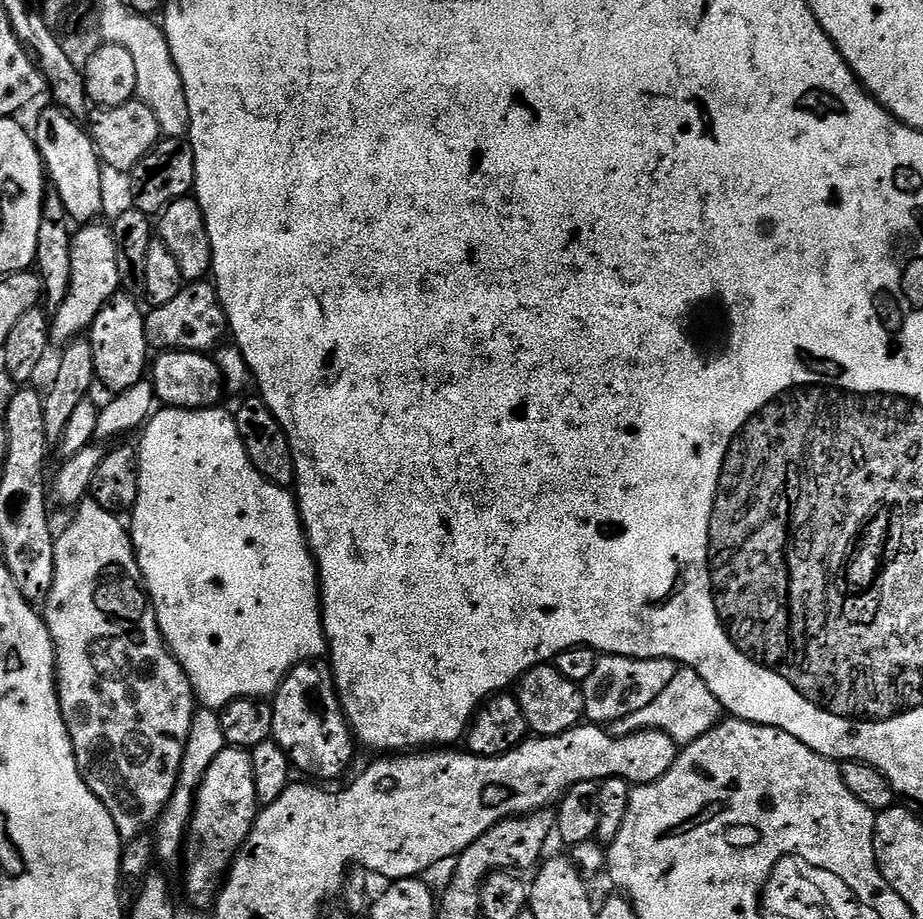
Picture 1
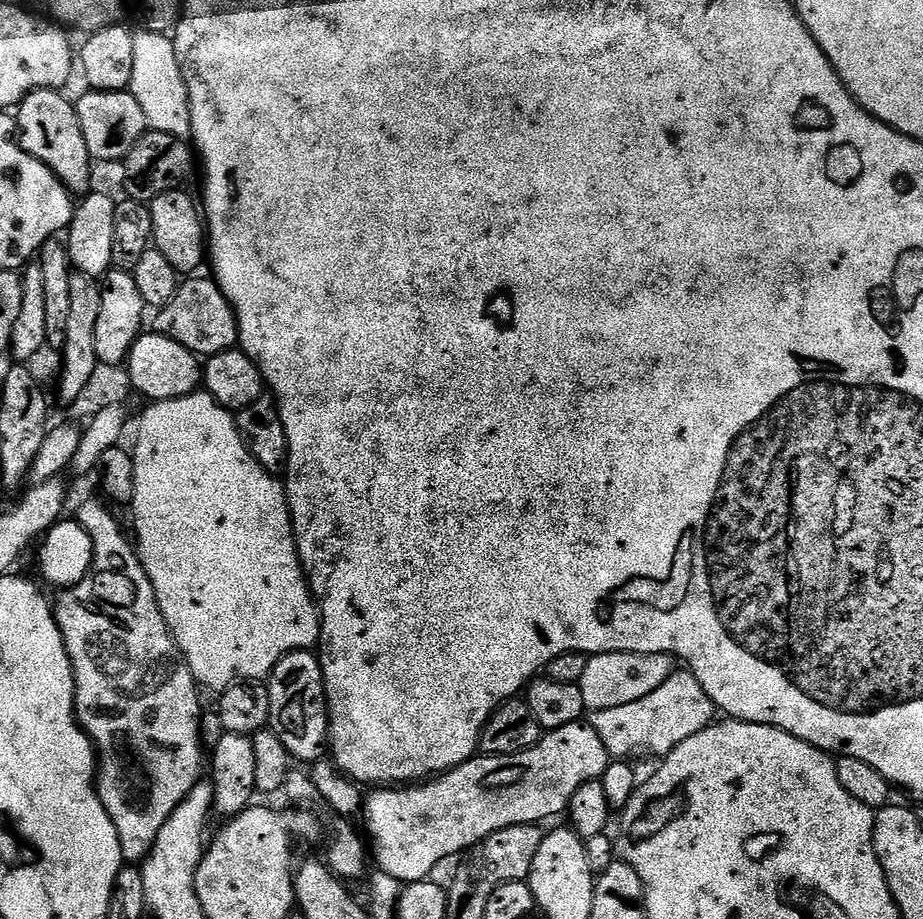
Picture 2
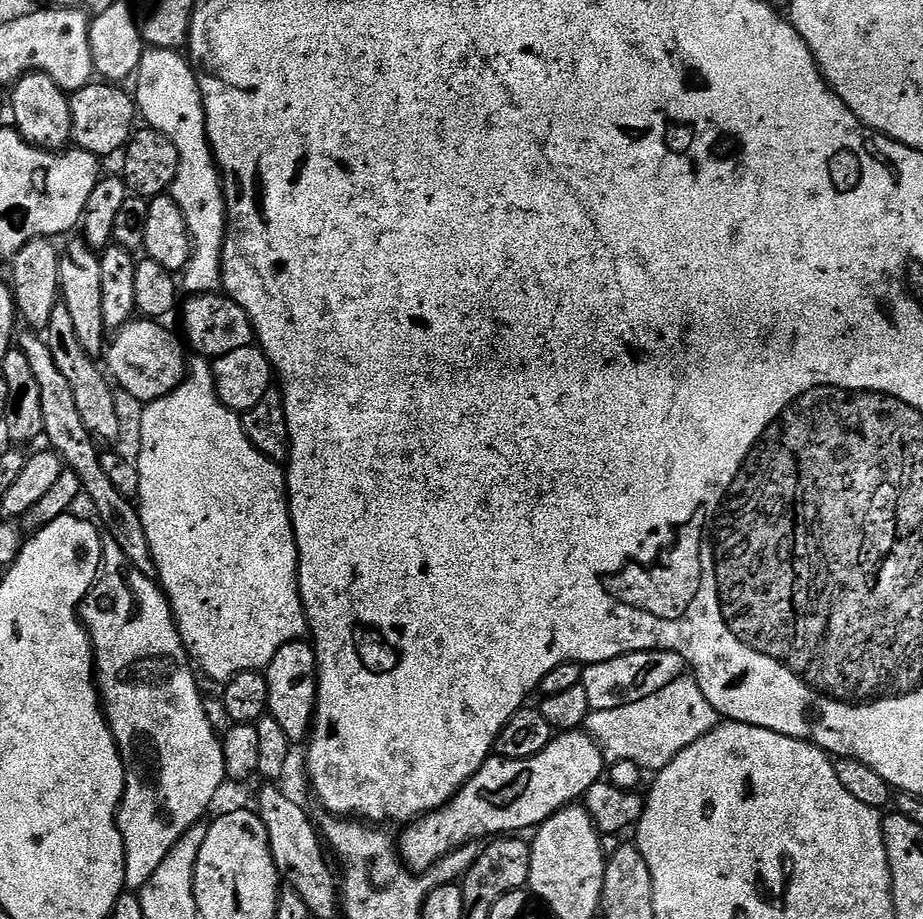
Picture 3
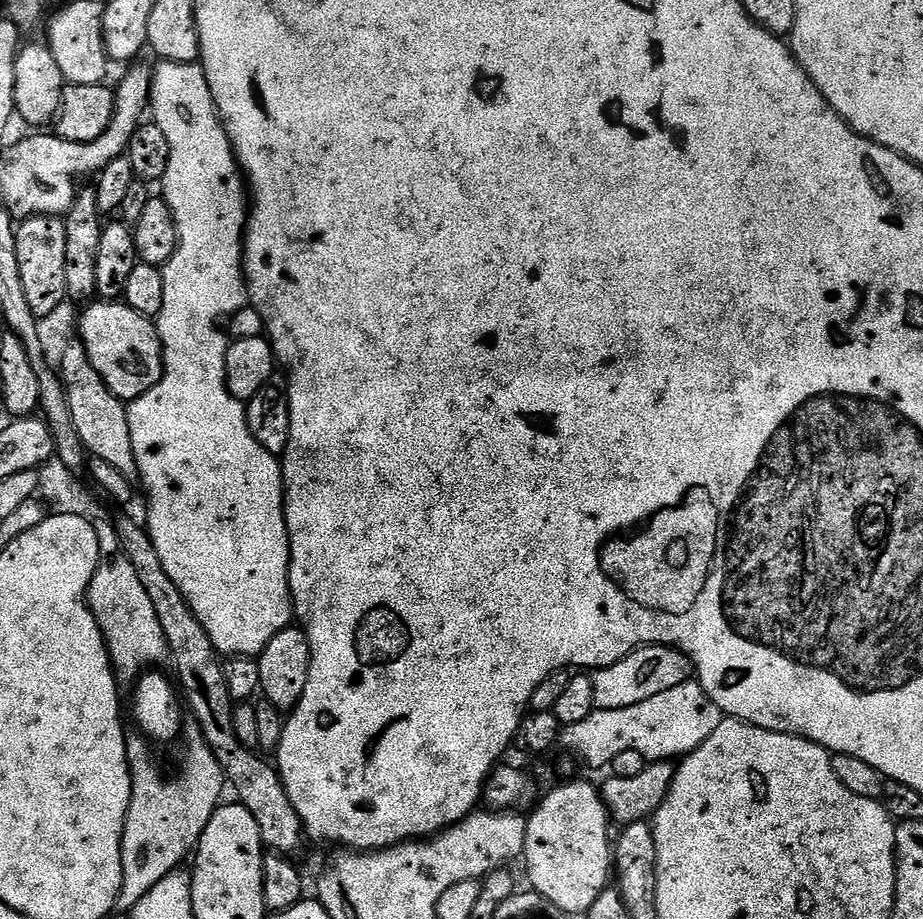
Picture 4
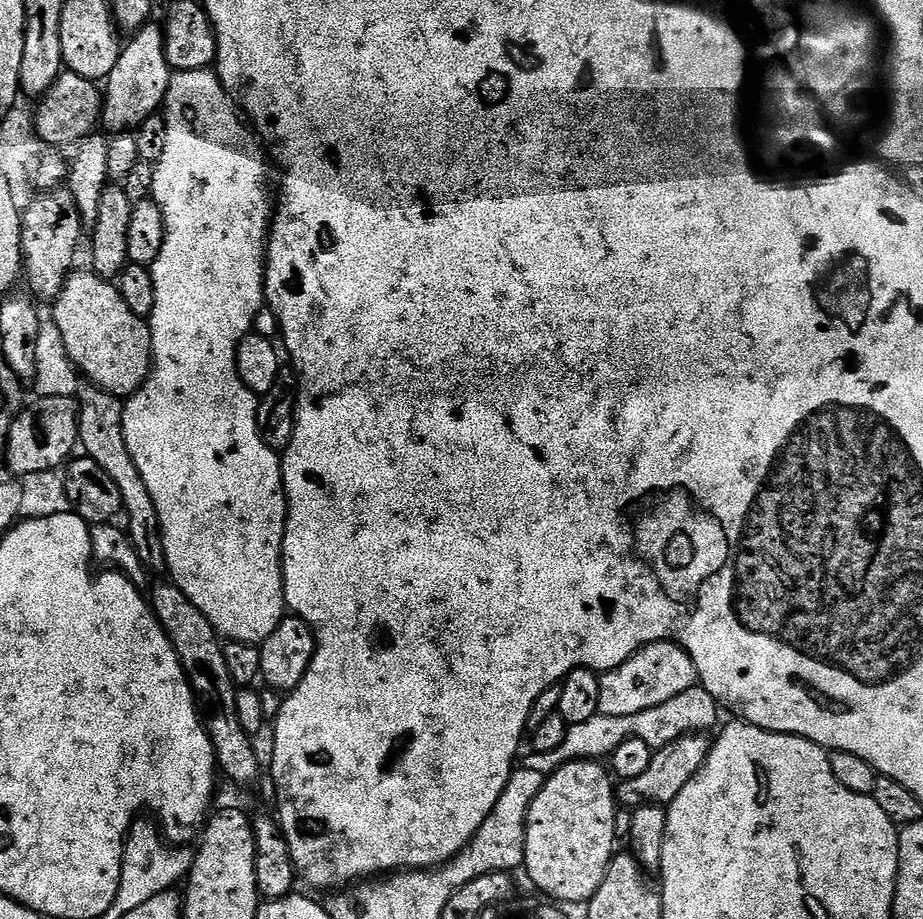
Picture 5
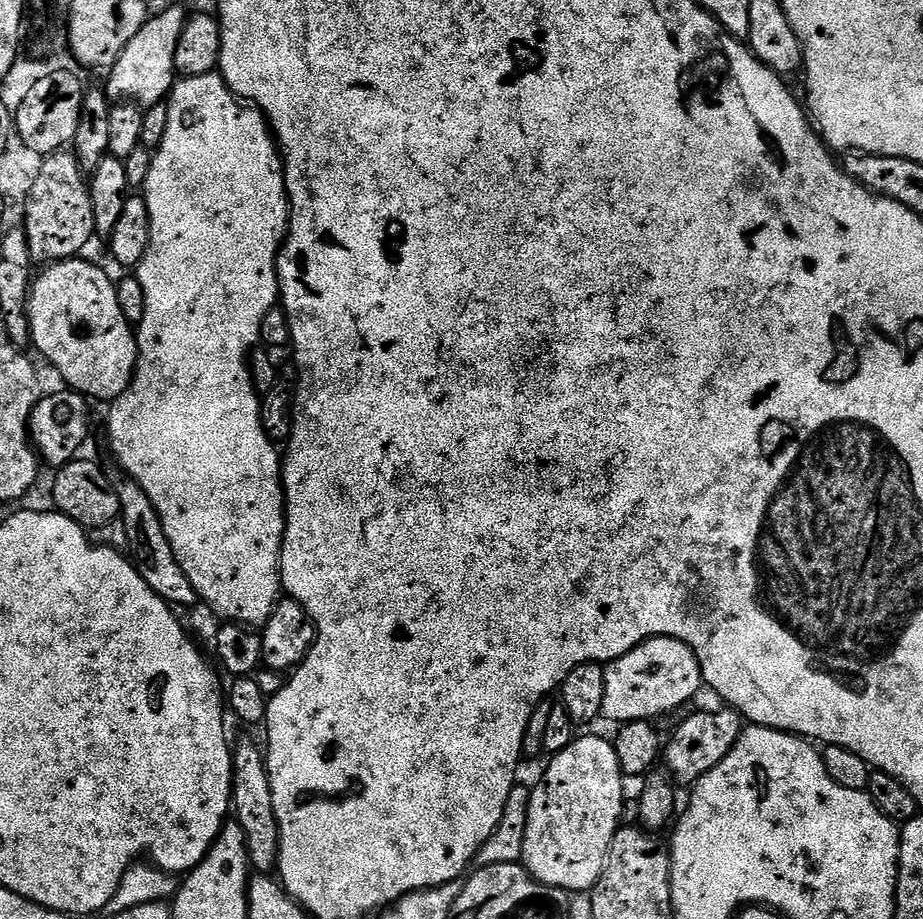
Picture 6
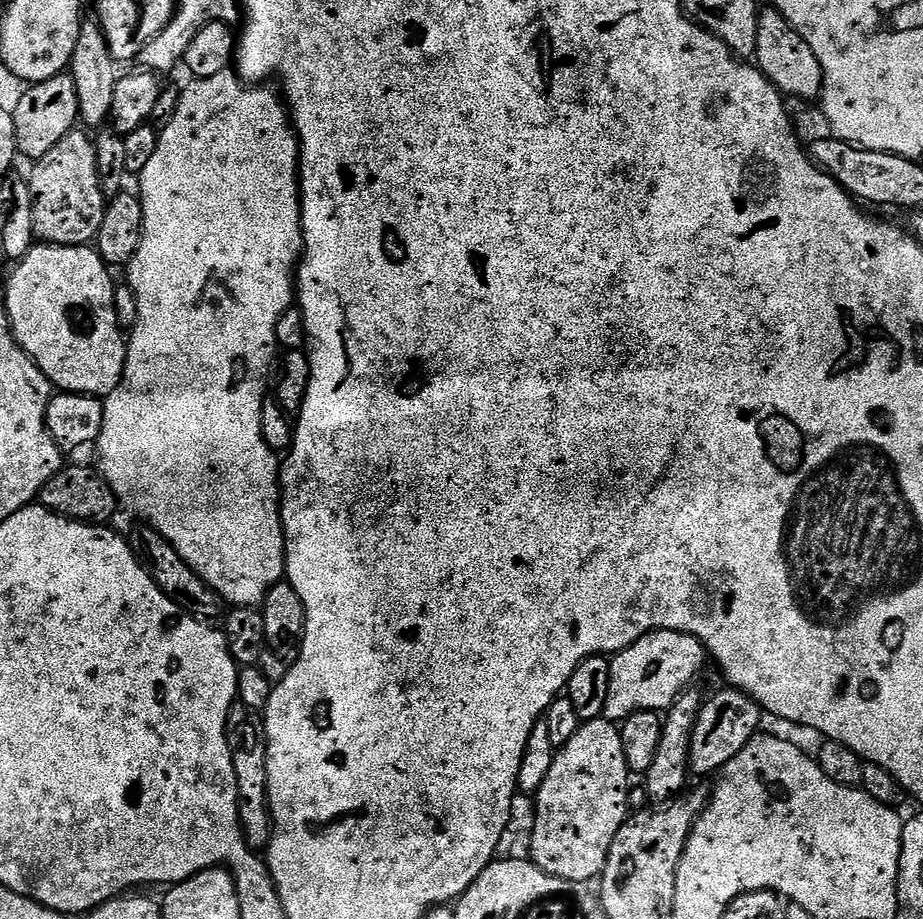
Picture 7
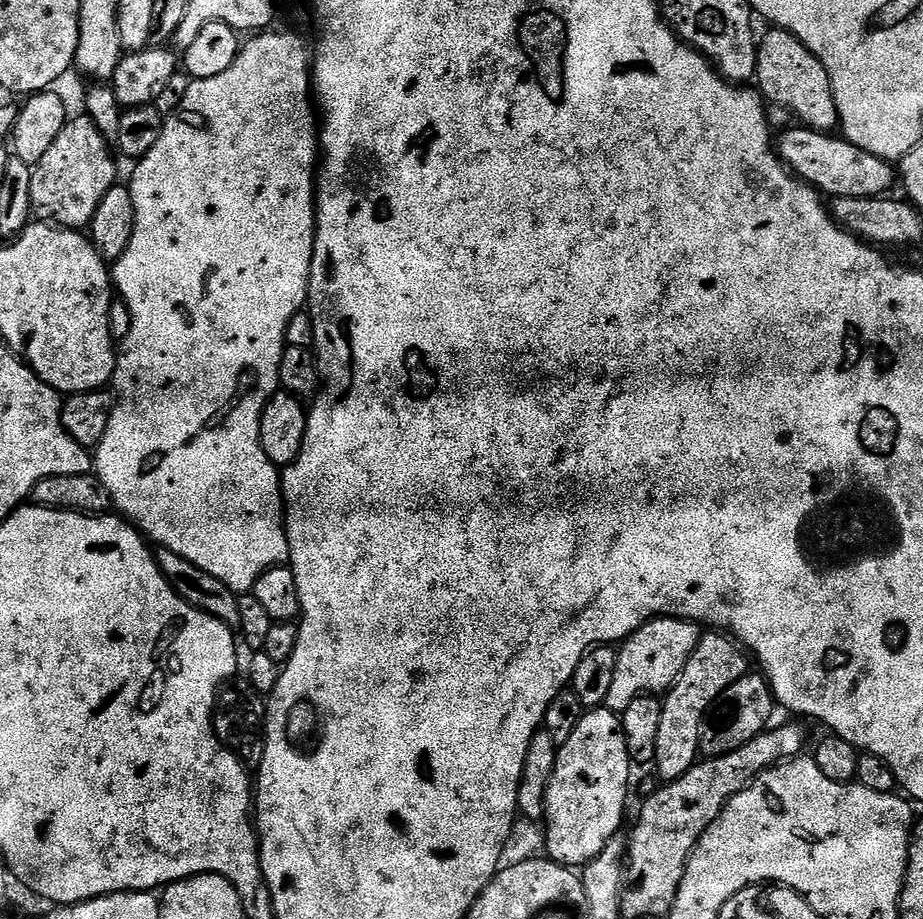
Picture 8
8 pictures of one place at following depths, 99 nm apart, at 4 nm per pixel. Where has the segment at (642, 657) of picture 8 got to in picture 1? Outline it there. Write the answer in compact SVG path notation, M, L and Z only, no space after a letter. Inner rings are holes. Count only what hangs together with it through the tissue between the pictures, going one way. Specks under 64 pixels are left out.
M601 655L594 666L594 674L590 674L582 686L585 717L591 723L608 726L614 720L634 714L634 710L642 710L642 706L650 706L650 702L666 690L677 667L675 660L667 658Z

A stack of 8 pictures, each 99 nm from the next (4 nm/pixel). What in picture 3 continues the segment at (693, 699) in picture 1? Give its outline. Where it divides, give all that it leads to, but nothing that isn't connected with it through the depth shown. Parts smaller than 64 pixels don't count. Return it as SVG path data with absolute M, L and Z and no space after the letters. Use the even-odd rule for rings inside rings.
M688 679L670 682L670 686L662 686L662 690L650 694L650 698L638 698L638 702L630 702L614 710L589 712L584 719L584 728L600 748L605 761L634 762L640 769L648 771L649 768L649 773L655 774L661 772L671 760L678 758L686 746L710 734L710 730L721 723L722 717L714 710L714 706L710 706L699 683L695 679Z

